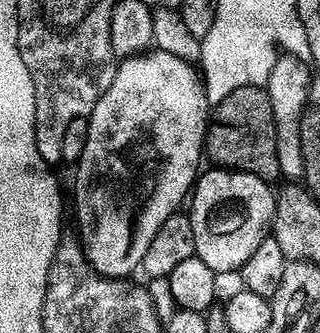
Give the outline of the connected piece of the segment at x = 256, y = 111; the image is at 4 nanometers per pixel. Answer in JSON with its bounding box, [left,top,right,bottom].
[203,84,282,182]

